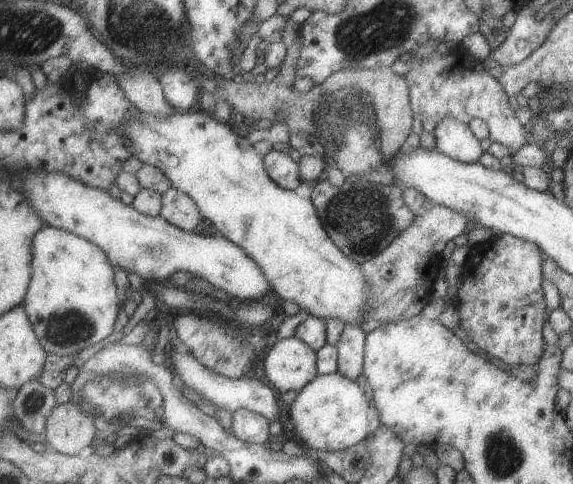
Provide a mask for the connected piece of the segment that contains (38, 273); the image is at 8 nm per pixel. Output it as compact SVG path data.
M50 225L33 238L33 278L23 304L48 353L77 355L114 332L120 298L109 256L93 242Z

